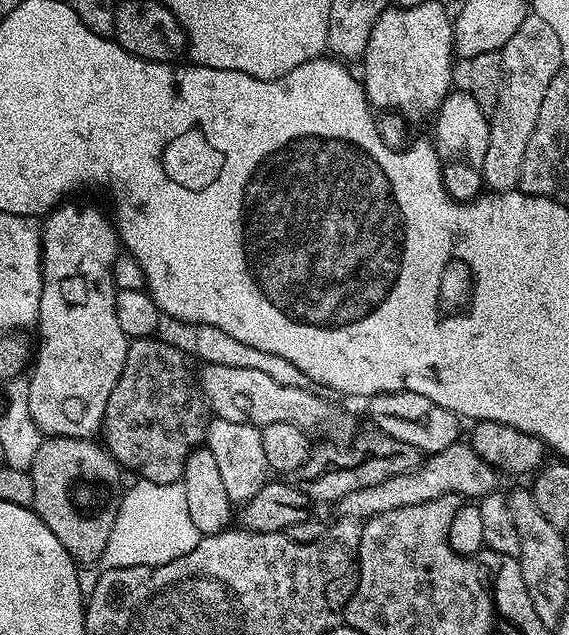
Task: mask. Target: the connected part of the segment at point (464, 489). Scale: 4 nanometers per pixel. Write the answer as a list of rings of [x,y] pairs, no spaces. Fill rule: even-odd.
[[[458,440],[438,454],[428,455],[421,465],[413,470],[402,470],[399,474],[390,474],[367,488],[359,488],[355,492],[347,492],[336,503],[335,510],[341,518],[368,520],[383,512],[391,512],[395,508],[407,508],[411,504],[427,504],[427,500],[435,500],[439,496],[459,494],[465,500],[480,500],[498,489],[498,471],[487,465],[475,453],[468,441]]]

